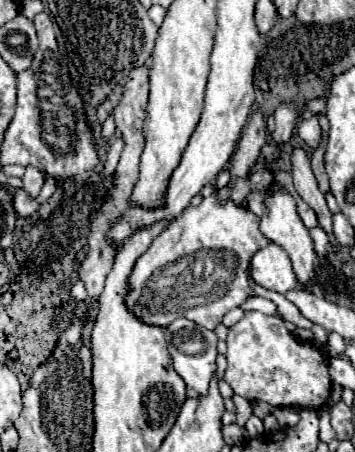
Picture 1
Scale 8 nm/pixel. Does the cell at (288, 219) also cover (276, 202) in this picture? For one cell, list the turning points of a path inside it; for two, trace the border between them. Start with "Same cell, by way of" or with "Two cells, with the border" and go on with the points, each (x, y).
Same cell, by way of (288, 215)

